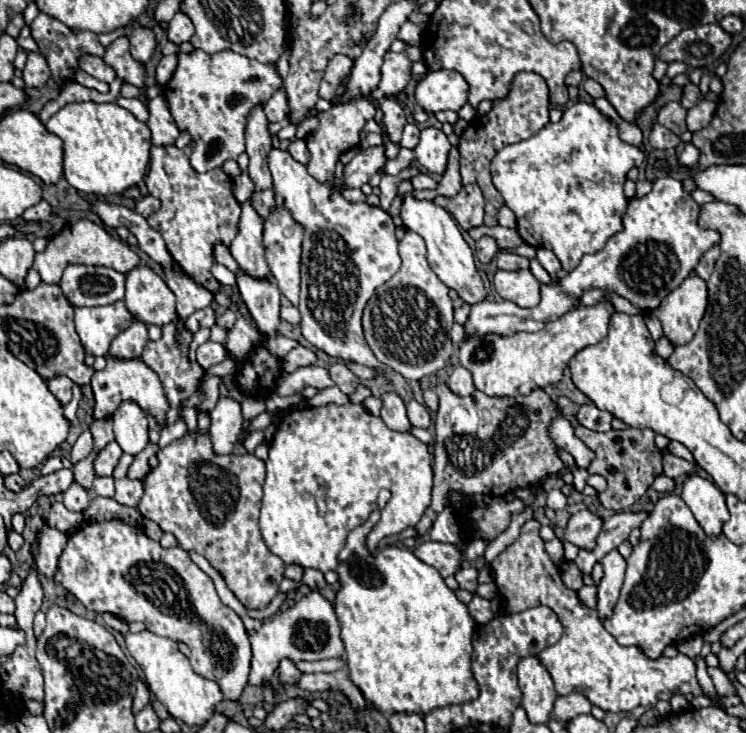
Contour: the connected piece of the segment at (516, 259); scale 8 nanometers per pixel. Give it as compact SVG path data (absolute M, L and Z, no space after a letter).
M499 251L497 253L497 267L505 269L505 271L515 271L515 269L529 269L529 259L515 255L515 253L507 253L507 251Z

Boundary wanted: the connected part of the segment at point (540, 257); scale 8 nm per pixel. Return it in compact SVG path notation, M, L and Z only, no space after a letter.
M537 249L537 261L545 267L545 271L555 277L561 271L561 263L559 259L549 251L549 249Z

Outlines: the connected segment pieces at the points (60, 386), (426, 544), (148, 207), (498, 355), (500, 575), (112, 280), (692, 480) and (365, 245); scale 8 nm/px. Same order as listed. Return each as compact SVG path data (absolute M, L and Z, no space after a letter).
M51 377L47 383L49 383L49 391L63 405L67 405L71 401L71 385L73 385L73 381L69 381L69 377Z
M423 541L415 547L413 551L423 563L435 567L441 577L449 577L455 575L457 569L461 569L463 559L461 559L461 551L451 545L451 543L435 543L435 541Z
M145 195L145 197L141 197L139 201L135 201L133 211L139 213L139 215L143 215L143 217L149 217L153 211L159 209L159 205L161 205L159 199L155 199L155 197L151 197L151 195Z
M609 297L601 299L593 307L577 305L557 321L547 323L537 333L513 333L513 335L485 335L465 341L459 349L459 361L473 373L473 383L487 395L527 395L535 387L559 383L569 359L589 345L597 345L609 331L609 317L613 315L613 303Z
M535 519L527 521L521 527L519 539L495 557L493 579L499 595L507 601L507 613L519 613L537 605L545 605L553 609L561 621L563 637L537 655L551 673L555 691L559 695L579 691L593 705L611 713L627 713L637 705L655 707L657 701L669 701L677 693L709 697L697 681L695 661L687 655L679 653L677 657L649 659L639 647L623 647L615 641L615 637L603 627L597 611L581 605L577 593L561 583L559 567L543 549L539 523Z
M69 265L59 287L71 305L111 305L125 297L125 275L109 267Z
M691 473L683 481L681 497L707 535L721 533L723 523L729 519L729 511L725 505L725 495L715 487L713 481Z
M273 147L269 151L269 169L273 175L275 195L283 199L283 203L291 209L293 219L305 227L303 259L301 259L301 301L299 301L303 337L313 347L325 351L331 357L339 357L339 359L353 361L353 363L363 363L369 367L381 367L363 339L361 313L369 297L375 293L375 289L387 283L401 267L395 225L391 217L379 207L371 207L367 203L349 203L343 199L341 193L333 193L331 197L329 185L313 179L307 173L305 165L295 161L289 151L283 151L279 147Z

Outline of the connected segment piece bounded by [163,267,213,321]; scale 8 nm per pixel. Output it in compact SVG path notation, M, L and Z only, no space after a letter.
M163 267L163 273L165 273L165 281L167 281L169 289L177 297L177 315L179 315L179 321L183 321L191 313L195 313L199 307L211 305L213 293L207 291L205 287L197 285L189 277L183 277L181 273L173 271L171 267Z

